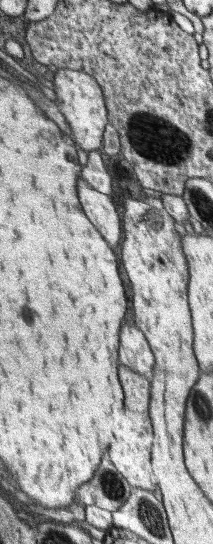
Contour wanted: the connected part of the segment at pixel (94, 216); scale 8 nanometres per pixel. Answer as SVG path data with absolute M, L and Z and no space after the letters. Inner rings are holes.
M84 178L81 179L79 185L82 191L79 191L79 196L86 215L97 226L110 246L120 247L124 231L122 231L122 217L116 201L107 193L94 189L94 186Z

